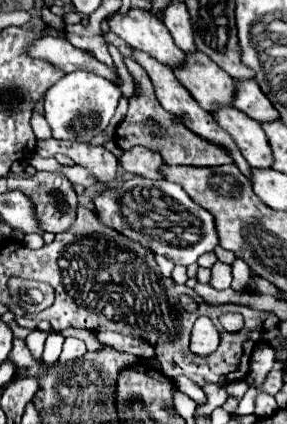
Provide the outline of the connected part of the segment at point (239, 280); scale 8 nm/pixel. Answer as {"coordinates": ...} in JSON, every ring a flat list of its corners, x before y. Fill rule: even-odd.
{"coordinates":[[234,259,232,263,232,275,234,275,234,281,232,281,232,289,240,291,246,287,248,279,250,279,250,265,242,259]]}

